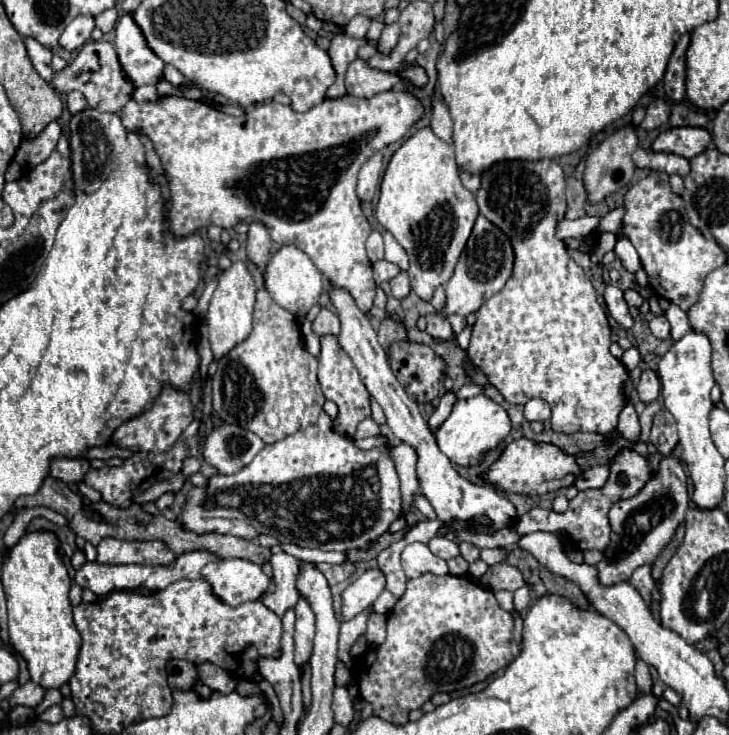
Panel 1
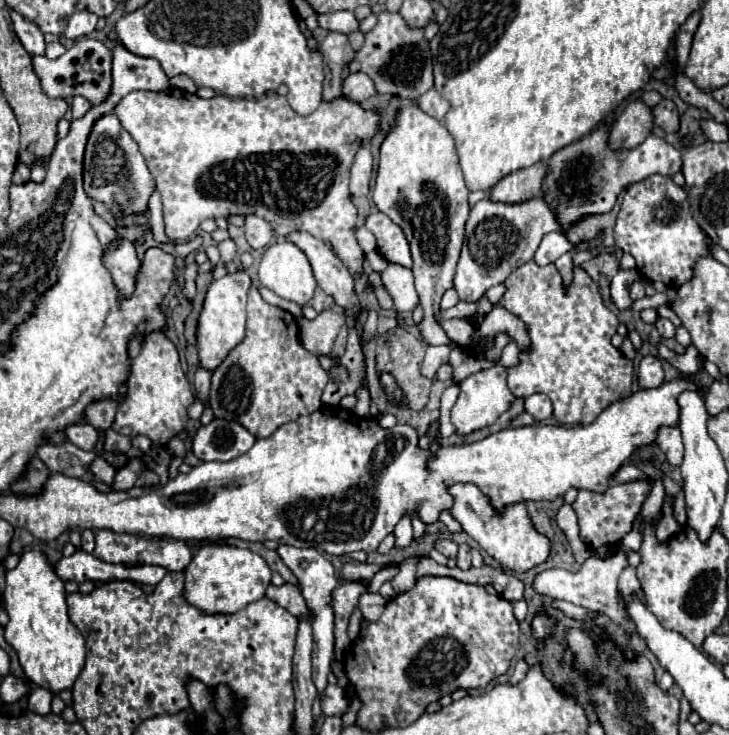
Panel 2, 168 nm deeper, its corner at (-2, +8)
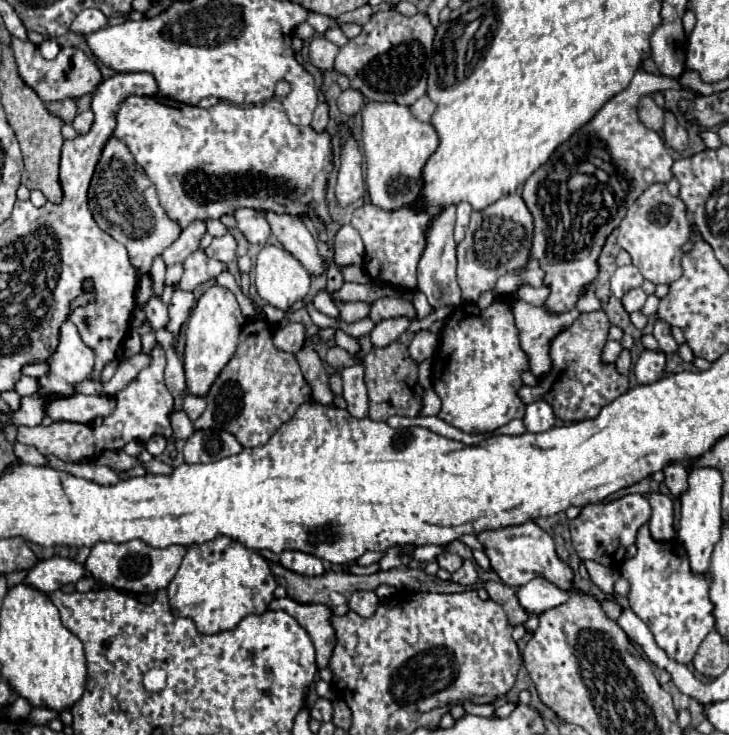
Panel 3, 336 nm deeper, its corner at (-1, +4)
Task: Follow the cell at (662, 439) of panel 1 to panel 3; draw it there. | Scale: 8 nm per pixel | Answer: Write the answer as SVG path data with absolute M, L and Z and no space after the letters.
M675 462L665 468L665 484L673 496L681 496L687 490L687 470L683 464Z

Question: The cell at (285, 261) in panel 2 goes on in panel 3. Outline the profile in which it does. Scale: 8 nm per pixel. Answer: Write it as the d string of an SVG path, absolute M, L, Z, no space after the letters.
M263 246L255 260L255 288L257 294L271 306L287 312L291 304L303 300L309 292L309 272L287 250L277 246Z

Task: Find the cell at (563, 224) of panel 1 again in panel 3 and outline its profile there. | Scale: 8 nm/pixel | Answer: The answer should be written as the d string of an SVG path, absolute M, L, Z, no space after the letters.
M513 192L495 204L473 212L465 240L457 246L457 280L463 290L465 302L475 302L481 292L493 290L499 276L523 268L529 258L533 236L531 212L523 204L523 198Z

